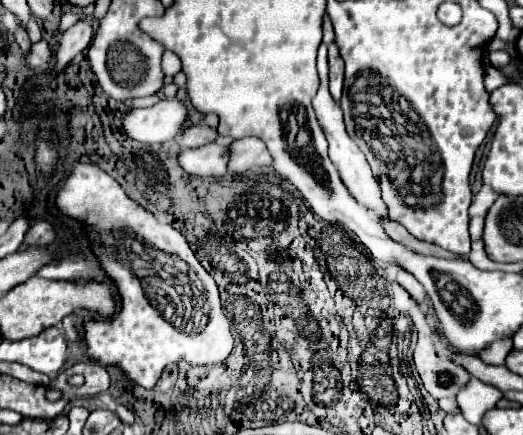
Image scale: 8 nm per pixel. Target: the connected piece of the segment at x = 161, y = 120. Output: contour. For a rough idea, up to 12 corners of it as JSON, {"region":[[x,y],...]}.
{"region":[[162,99],[124,115],[124,131],[142,143],[182,133],[188,109]]}

